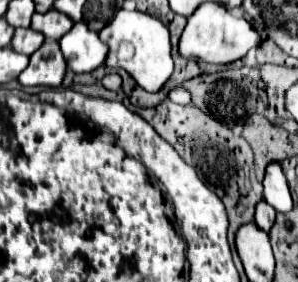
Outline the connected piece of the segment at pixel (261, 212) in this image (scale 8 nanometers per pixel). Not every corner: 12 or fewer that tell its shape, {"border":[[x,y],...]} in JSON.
{"border":[[265,201],[257,205],[255,225],[269,233],[275,209]]}

